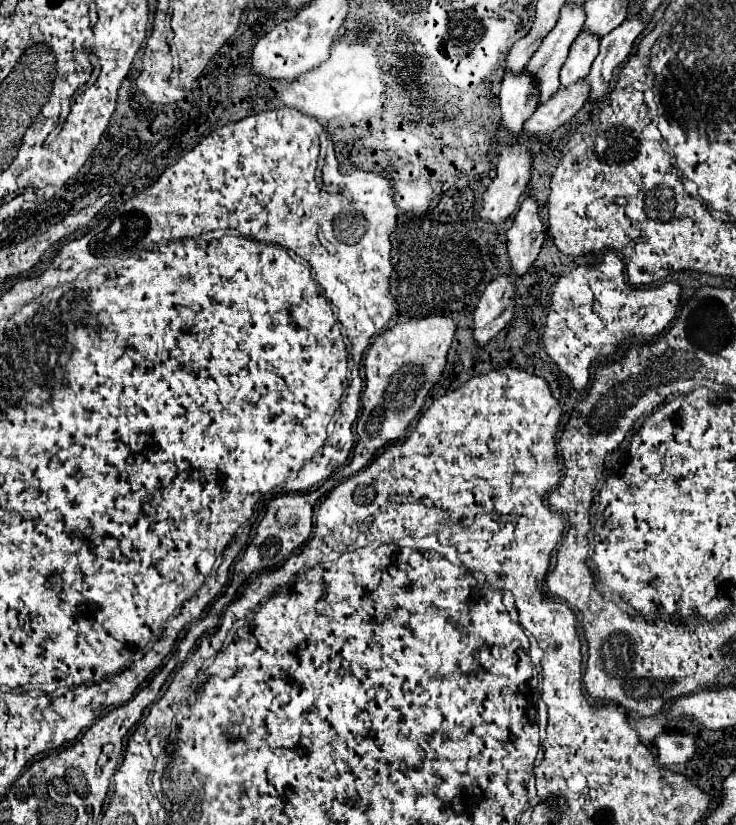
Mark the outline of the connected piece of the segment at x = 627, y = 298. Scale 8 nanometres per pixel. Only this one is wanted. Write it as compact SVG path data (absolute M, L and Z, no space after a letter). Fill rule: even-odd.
M608 251L602 255L602 259L596 265L586 265L570 271L568 275L560 277L554 285L552 293L552 305L546 317L546 331L544 331L544 349L546 353L558 363L558 367L570 377L572 385L576 389L584 389L588 383L588 373L592 361L596 361L600 355L610 355L616 351L616 345L624 341L630 335L658 335L662 333L668 323L674 319L678 309L678 295L680 285L678 283L664 283L656 289L634 289L626 277L624 277L624 262L614 251Z

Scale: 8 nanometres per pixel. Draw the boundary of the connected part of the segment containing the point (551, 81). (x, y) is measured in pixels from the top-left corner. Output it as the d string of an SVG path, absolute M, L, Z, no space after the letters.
M568 3L560 11L560 19L556 27L544 37L542 45L526 65L530 73L538 77L540 103L550 99L550 95L560 87L558 73L562 63L568 57L572 41L584 27L584 7L568 7Z

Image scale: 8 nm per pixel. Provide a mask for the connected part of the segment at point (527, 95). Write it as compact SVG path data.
M506 71L498 99L502 109L500 129L510 133L518 133L524 121L538 107L536 87L532 87L532 79L528 79L528 75L524 75L522 71L516 75L512 75L512 71Z

